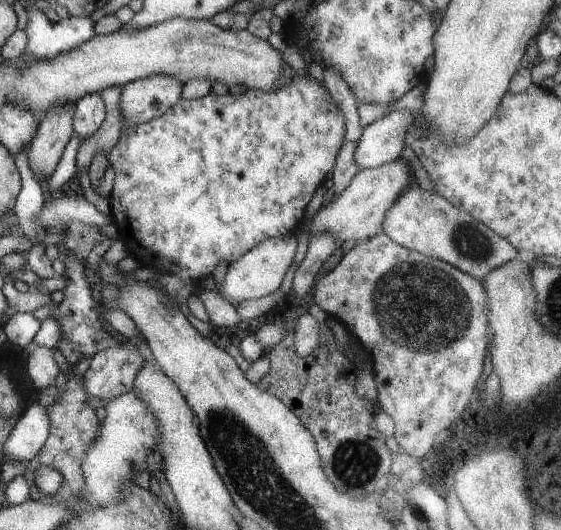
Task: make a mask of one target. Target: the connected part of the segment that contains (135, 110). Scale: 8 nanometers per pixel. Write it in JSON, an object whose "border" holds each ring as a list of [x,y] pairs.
{"border":[[[150,75],[124,85],[119,98],[123,128],[135,127],[164,114],[178,102],[183,86],[170,75]]]}

